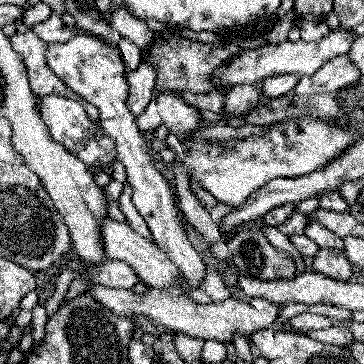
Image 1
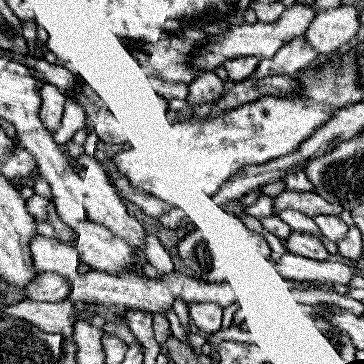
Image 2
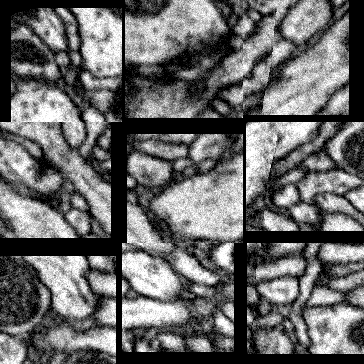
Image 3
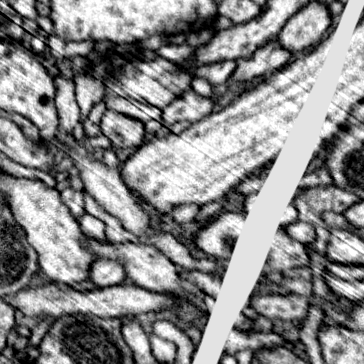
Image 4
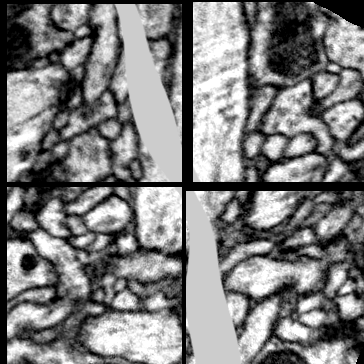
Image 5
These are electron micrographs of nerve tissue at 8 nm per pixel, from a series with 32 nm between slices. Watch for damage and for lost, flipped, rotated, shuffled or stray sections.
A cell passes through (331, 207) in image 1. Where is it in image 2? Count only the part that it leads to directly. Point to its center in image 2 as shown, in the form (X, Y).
(295, 182)

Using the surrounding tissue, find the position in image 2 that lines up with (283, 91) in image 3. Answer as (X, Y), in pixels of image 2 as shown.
(293, 100)

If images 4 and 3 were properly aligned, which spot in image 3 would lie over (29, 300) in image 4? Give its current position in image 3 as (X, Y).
(41, 340)

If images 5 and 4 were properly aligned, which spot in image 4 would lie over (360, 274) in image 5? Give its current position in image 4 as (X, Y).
(246, 363)

